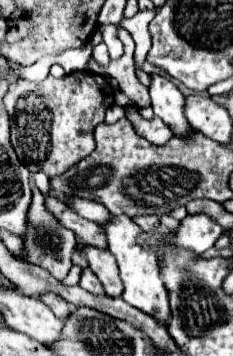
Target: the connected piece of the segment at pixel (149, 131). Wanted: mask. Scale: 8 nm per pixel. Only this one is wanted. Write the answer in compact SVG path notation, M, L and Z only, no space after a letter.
M131 111L125 115L129 121L133 121L133 129L137 135L145 137L153 145L165 145L171 139L171 129L159 119L145 119L139 111Z

